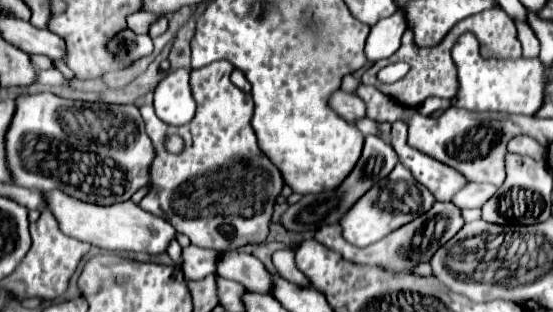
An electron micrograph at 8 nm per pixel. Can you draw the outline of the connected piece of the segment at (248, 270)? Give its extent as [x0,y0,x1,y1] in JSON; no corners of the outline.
[217,251,271,293]

